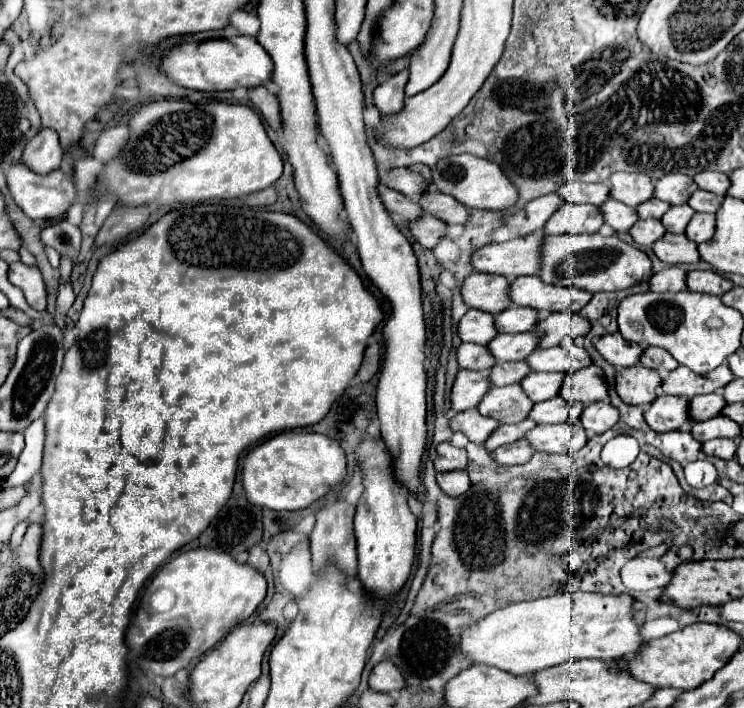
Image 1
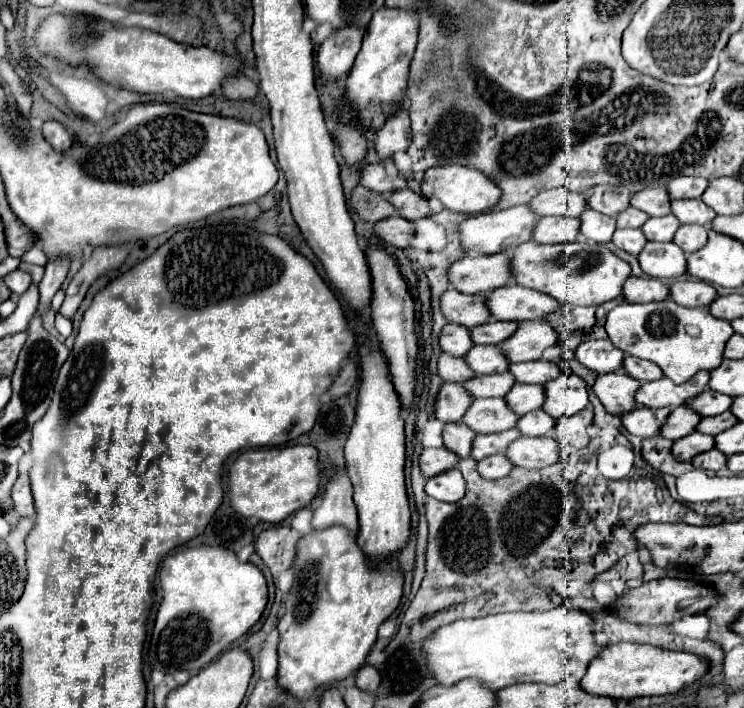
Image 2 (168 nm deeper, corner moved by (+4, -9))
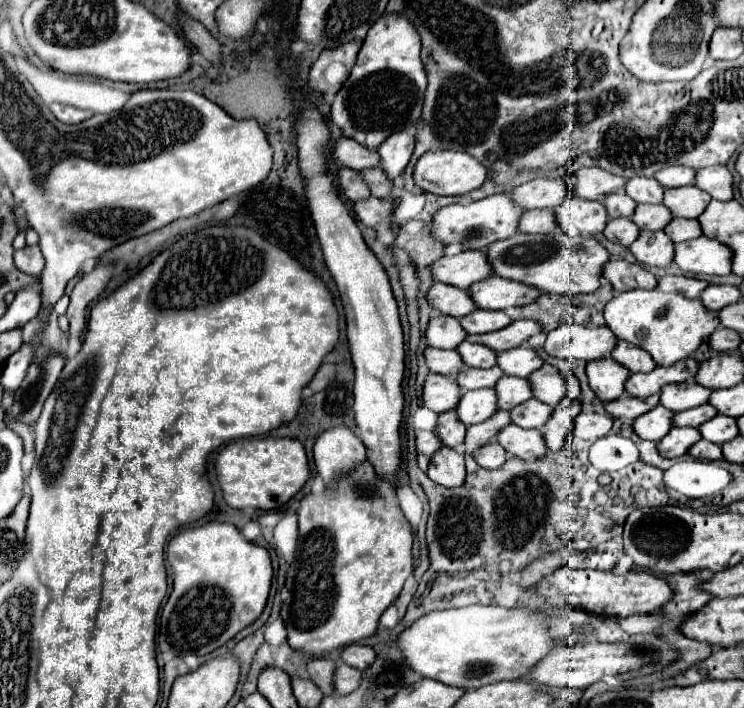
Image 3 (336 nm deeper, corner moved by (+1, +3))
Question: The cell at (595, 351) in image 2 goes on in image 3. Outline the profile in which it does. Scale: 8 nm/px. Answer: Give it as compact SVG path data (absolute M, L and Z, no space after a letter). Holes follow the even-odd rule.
M561 324L551 330L545 340L545 352L549 356L567 358L567 360L597 360L605 354L611 354L611 348L617 344L615 336L607 326L587 328L577 324Z

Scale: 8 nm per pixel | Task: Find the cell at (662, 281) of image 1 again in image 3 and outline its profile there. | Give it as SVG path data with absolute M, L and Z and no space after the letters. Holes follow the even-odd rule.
M607 260L601 270L601 278L611 282L615 292L625 292L631 288L653 290L657 286L657 278L649 270L625 260Z

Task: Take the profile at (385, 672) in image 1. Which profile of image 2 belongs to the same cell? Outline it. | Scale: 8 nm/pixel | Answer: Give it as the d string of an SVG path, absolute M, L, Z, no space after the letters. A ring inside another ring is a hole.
M362 666L356 672L356 686L364 692L376 692L380 682L382 682L382 678L374 666Z

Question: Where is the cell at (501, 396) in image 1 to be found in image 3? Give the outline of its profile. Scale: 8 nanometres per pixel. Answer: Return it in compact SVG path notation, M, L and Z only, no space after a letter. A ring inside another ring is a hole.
M483 388L479 392L467 392L461 396L457 408L457 418L465 424L479 424L497 412L497 396L493 388Z

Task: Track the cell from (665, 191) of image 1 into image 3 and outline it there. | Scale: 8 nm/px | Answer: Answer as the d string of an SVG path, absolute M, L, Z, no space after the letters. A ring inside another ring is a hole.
M631 178L625 182L625 194L627 196L639 196L633 198L635 202L649 202L649 204L661 204L663 202L663 188L655 182L655 178ZM645 196L661 196L661 198L645 198Z

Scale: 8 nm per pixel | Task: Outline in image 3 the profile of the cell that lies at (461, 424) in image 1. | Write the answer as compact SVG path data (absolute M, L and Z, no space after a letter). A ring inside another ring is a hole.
M449 410L449 412L443 412L443 414L437 416L435 432L437 432L437 436L439 436L439 440L441 440L443 446L455 448L455 446L463 444L465 426L463 426L463 422L459 422L459 418L455 416L455 412Z

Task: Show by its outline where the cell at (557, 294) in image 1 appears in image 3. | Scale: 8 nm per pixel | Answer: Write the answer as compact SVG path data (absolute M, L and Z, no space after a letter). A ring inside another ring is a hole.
M491 276L487 280L479 280L469 286L469 294L477 308L483 310L505 310L511 306L525 306L535 302L541 292L535 288L523 288L523 284L515 284L513 280L499 280L499 276Z

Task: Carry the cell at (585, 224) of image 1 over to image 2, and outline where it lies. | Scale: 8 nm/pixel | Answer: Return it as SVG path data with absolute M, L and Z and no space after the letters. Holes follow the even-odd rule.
M544 216L538 220L532 240L538 244L558 244L574 242L580 234L580 218L566 216Z

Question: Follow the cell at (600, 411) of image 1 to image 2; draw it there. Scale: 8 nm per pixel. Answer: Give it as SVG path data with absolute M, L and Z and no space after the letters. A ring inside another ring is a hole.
M588 404L588 408L584 408L584 412L578 412L568 418L560 418L554 428L554 436L560 444L560 448L568 450L568 452L576 452L576 450L588 446L590 436L586 430L592 424L592 420L594 420L592 404Z

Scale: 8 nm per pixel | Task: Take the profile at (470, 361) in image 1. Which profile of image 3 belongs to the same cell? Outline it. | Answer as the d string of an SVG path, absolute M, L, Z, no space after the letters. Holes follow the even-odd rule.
M425 348L425 362L429 372L433 374L443 374L443 376L457 376L465 364L461 356L455 350L439 350L439 348Z

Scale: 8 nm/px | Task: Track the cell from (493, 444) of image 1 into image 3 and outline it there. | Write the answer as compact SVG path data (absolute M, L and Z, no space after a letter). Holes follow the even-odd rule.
M497 410L497 412L495 412L491 418L487 418L485 422L469 426L469 428L467 428L467 436L465 436L465 452L471 454L473 450L477 450L477 448L485 446L487 442L491 442L491 440L497 436L497 432L499 432L503 426L507 426L509 422L511 422L509 412Z

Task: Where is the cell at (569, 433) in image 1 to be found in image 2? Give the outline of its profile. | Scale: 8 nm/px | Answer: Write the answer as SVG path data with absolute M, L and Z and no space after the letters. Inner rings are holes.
M520 436L514 440L506 456L514 466L522 468L546 468L550 464L556 464L560 458L560 448L558 440L554 436L544 436L544 438L528 438Z

